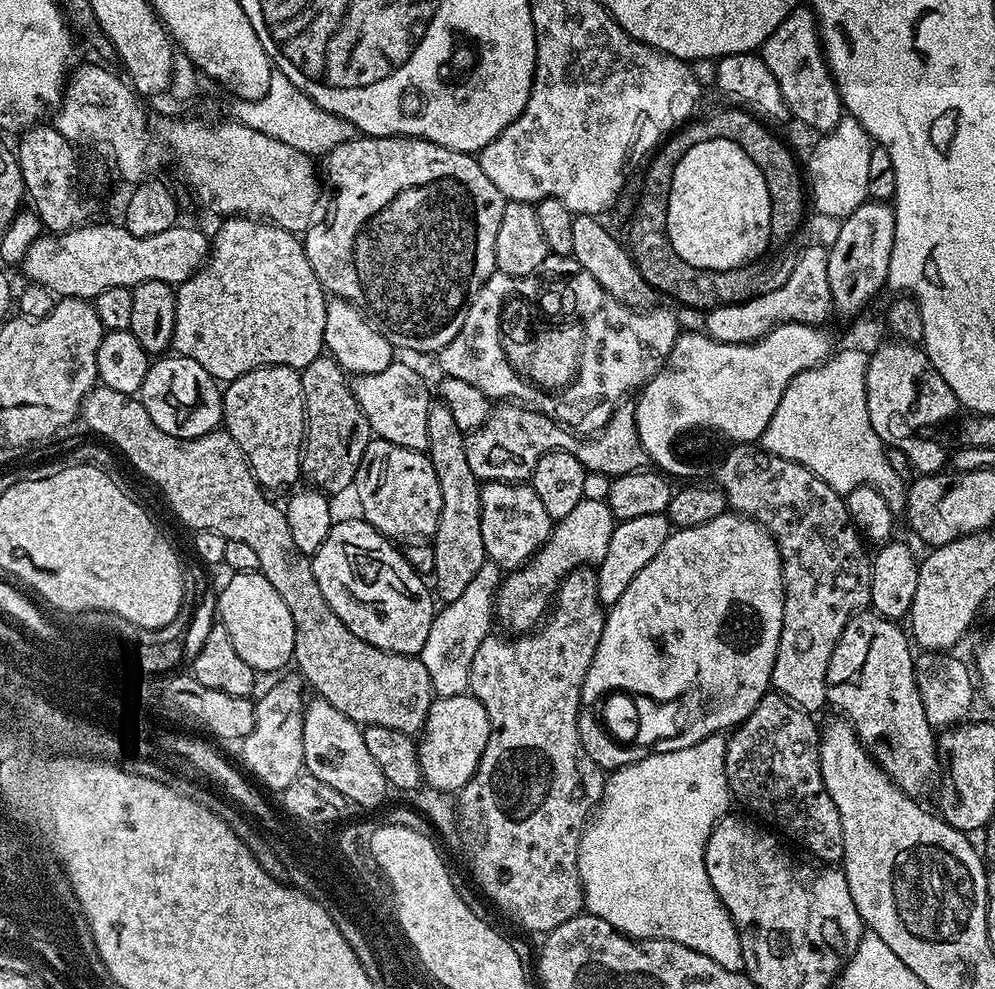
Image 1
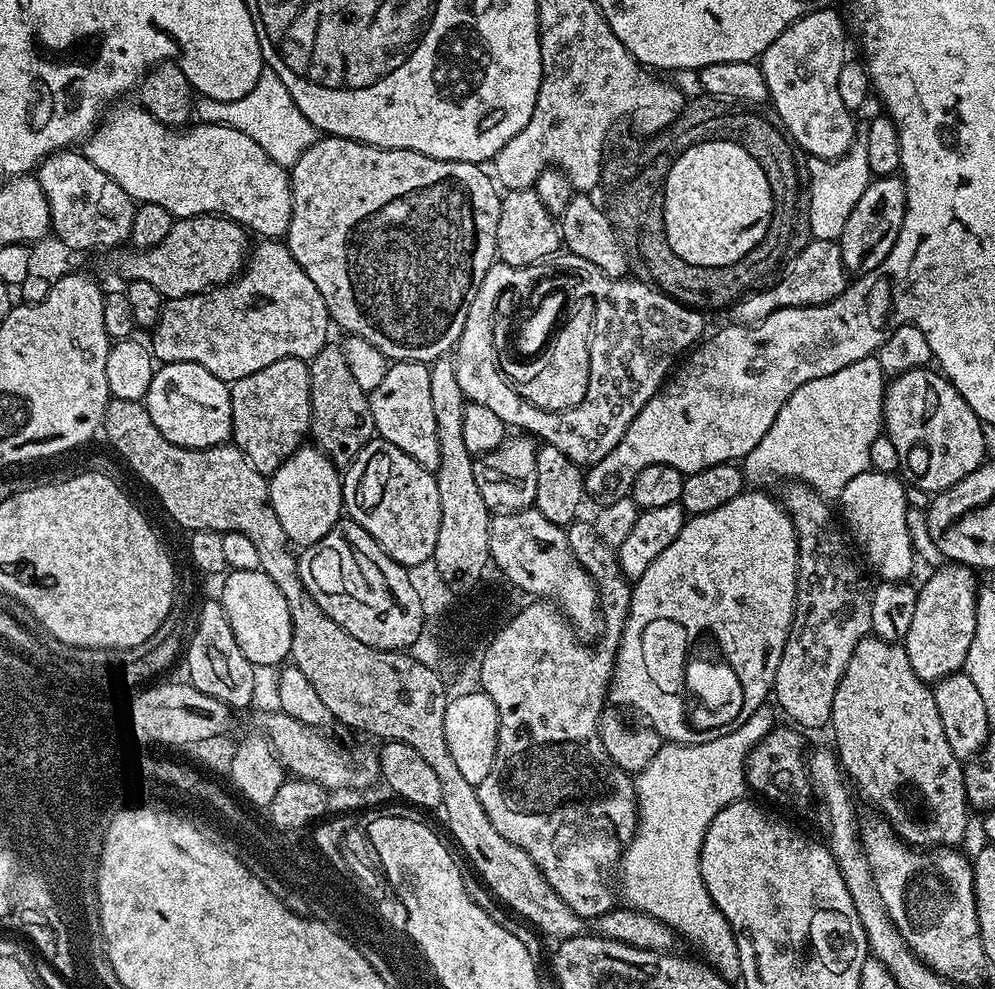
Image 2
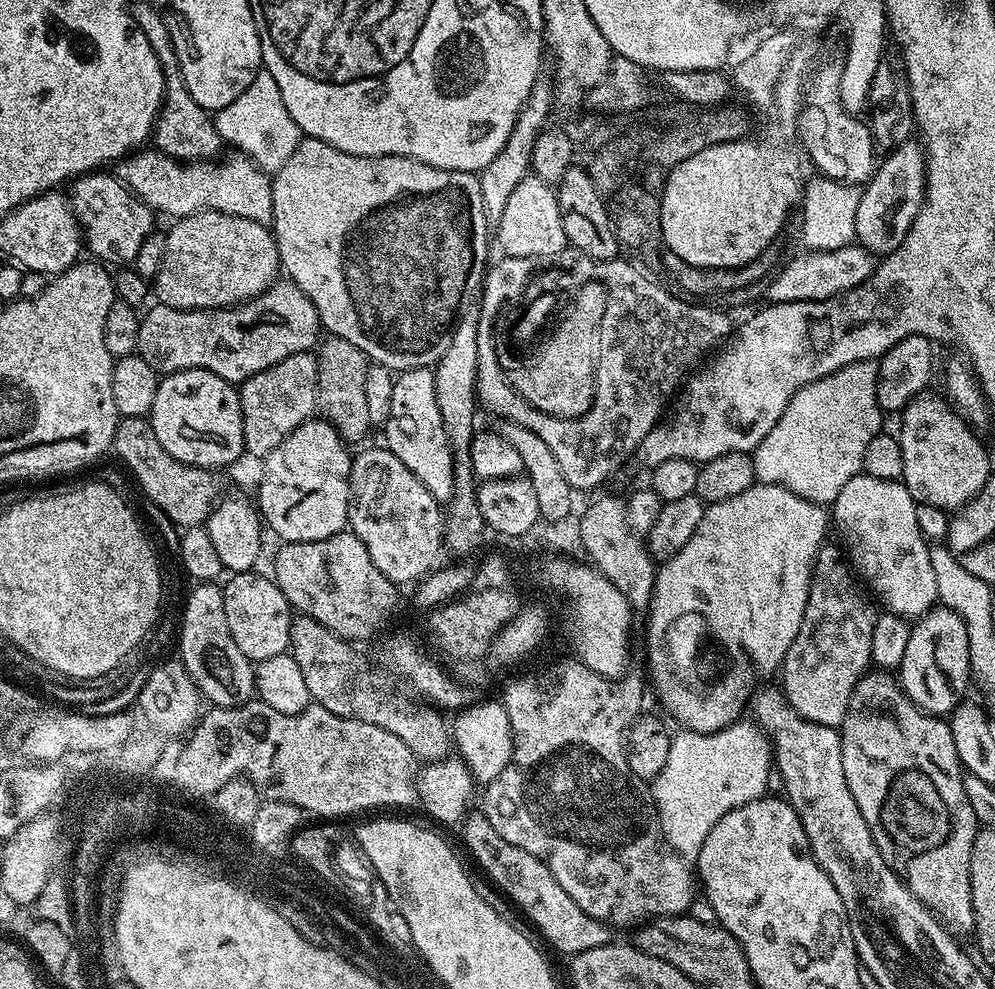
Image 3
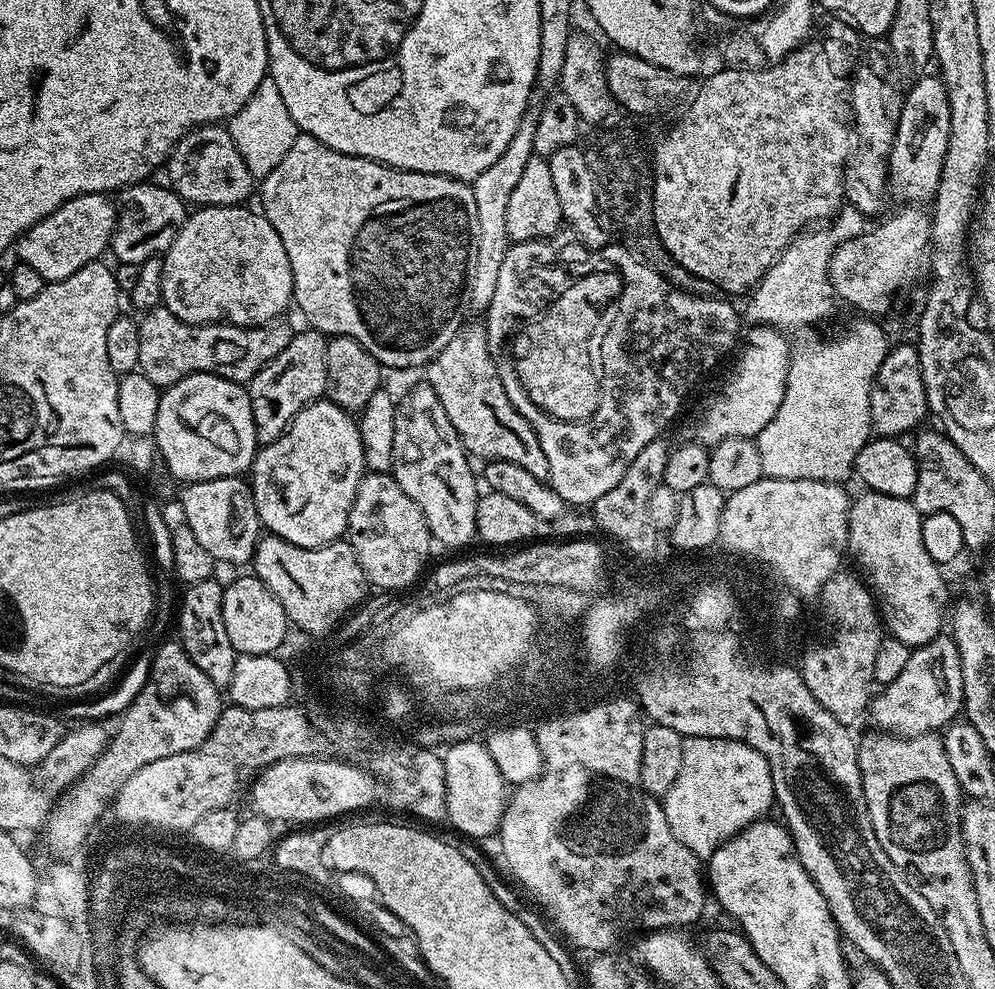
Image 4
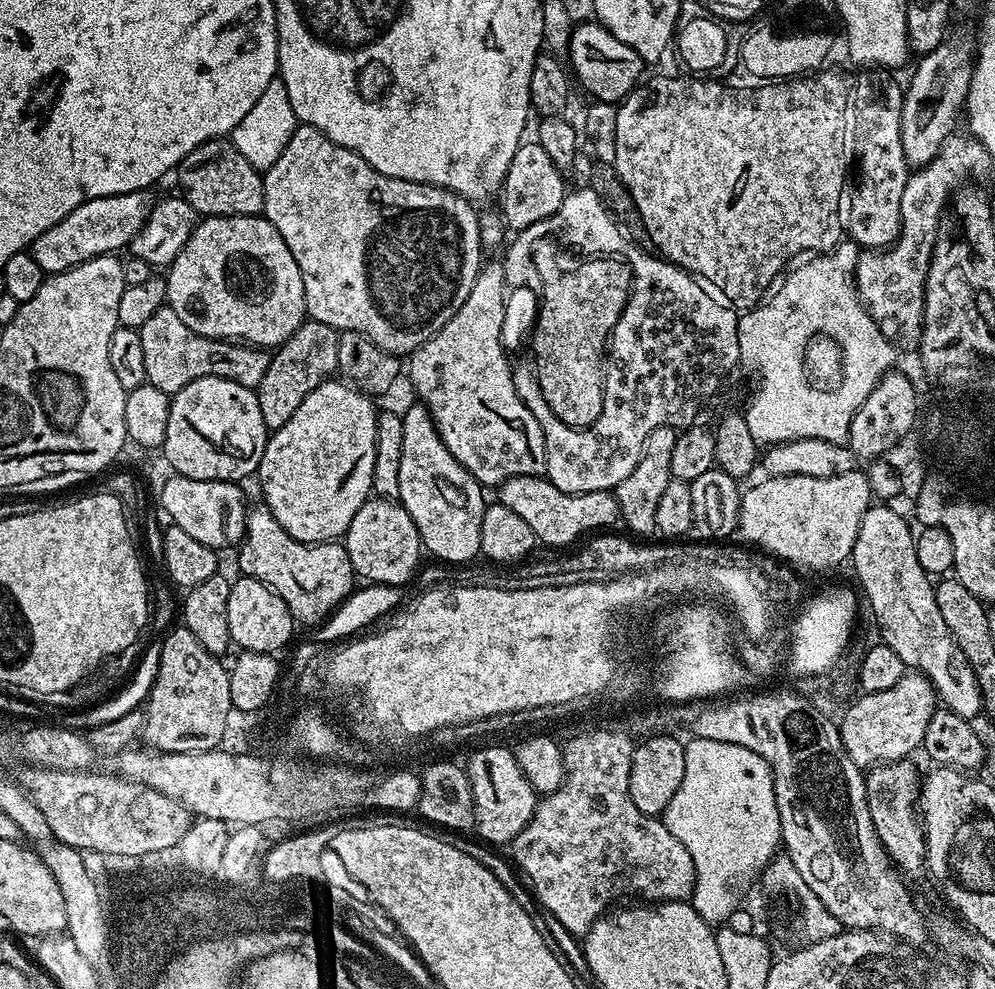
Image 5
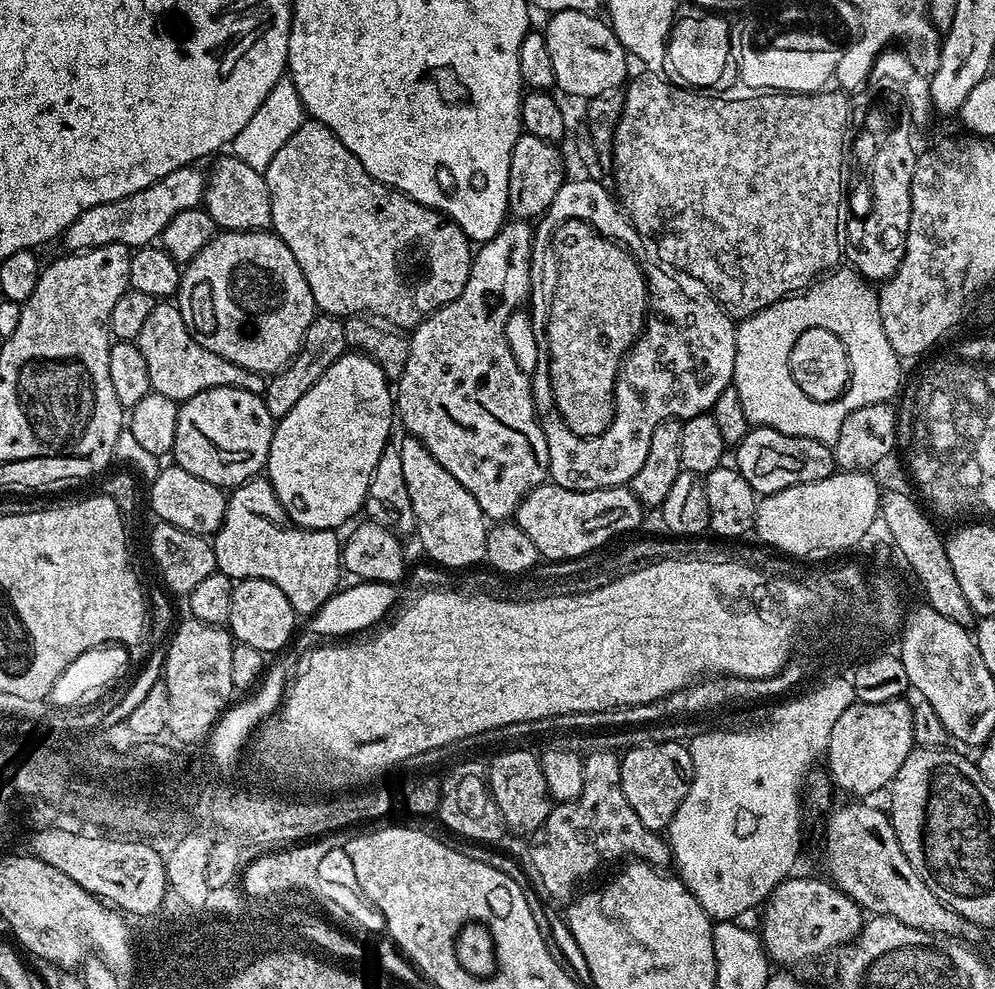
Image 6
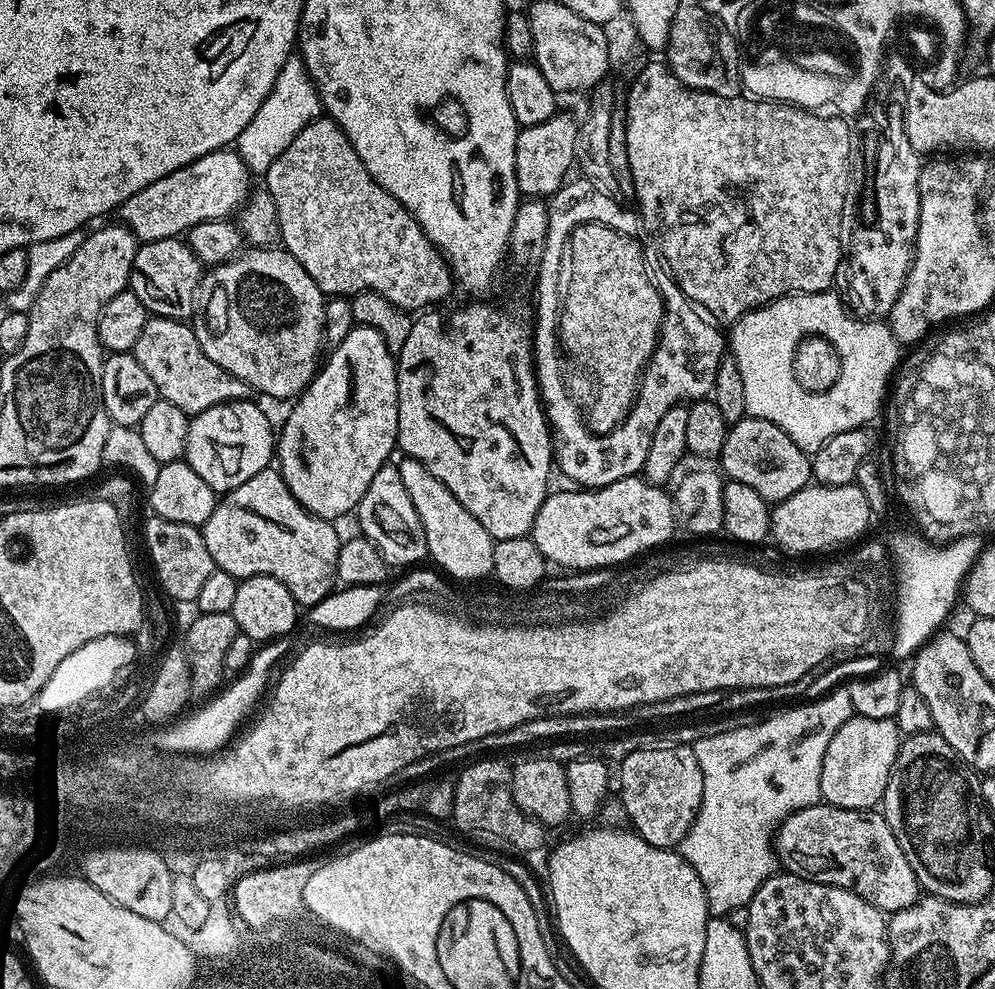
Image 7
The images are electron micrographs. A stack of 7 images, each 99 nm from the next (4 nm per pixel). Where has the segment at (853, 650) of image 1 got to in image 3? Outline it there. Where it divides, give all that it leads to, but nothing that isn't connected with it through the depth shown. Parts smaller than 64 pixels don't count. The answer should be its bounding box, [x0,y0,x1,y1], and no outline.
[839,670,978,937]

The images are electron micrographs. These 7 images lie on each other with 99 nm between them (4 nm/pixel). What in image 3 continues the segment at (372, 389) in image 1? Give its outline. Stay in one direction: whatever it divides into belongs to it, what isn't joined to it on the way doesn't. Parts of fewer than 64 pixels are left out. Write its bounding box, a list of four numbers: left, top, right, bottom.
[382,367,454,502]

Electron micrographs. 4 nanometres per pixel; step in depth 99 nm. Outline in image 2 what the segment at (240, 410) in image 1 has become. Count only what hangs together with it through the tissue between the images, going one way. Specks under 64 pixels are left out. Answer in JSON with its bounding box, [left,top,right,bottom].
[231,358,312,478]

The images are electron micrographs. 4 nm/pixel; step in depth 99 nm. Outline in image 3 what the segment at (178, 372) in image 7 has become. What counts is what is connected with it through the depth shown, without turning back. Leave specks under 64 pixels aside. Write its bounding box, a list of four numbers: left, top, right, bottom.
[138,278,322,386]

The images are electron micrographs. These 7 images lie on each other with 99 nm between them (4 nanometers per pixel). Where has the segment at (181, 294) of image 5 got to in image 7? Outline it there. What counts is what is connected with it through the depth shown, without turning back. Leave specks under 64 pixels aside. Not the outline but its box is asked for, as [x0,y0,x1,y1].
[190,247,326,401]

